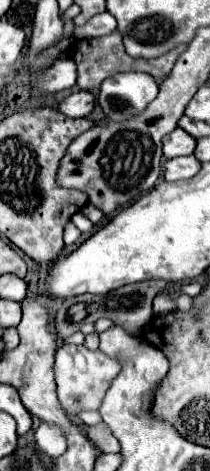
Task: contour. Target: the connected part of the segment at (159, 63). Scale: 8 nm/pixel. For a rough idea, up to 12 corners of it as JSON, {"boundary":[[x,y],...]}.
{"boundary":[[120,32],[80,40],[72,52],[82,90],[118,72],[164,80],[186,46],[152,60],[130,58]]}

